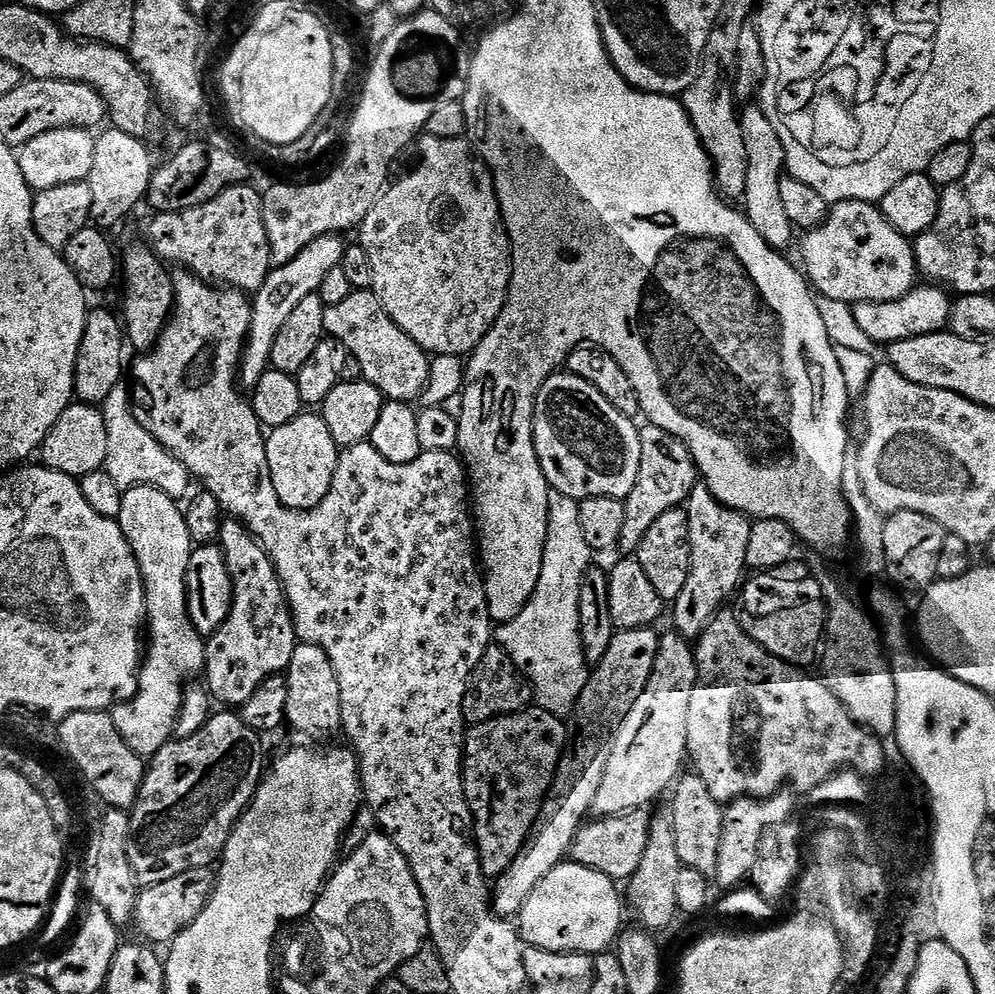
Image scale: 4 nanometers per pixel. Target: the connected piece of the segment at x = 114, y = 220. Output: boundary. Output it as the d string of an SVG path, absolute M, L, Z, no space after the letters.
M115 126L109 132L99 133L94 152L94 170L90 170L86 183L90 186L92 220L97 225L120 224L139 204L145 203L154 167L154 159L139 136L131 136Z

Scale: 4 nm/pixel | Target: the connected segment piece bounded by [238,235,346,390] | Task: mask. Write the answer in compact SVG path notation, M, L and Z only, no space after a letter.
M335 235L323 236L310 242L310 246L306 246L306 250L302 250L302 254L298 254L290 262L275 265L268 273L266 282L254 293L252 325L248 331L248 342L244 346L244 358L240 362L238 373L239 383L245 389L255 388L262 374L269 371L274 350L274 338L278 338L282 326L286 326L290 314L294 314L294 309L301 304L302 298L317 295L326 274L330 274L330 270L339 268L340 263L344 261L346 244L345 241L340 240L343 239Z

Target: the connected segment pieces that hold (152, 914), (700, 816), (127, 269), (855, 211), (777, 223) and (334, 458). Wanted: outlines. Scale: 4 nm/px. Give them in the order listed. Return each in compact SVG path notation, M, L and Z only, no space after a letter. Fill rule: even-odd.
M195 868L186 874L178 874L178 878L147 885L136 897L134 928L145 936L141 937L156 946L171 945L174 937L190 926L190 922L194 922L194 918L198 918L208 905L214 887L214 876L210 873L208 868Z
M697 774L681 775L671 796L670 807L674 814L674 834L678 838L681 865L698 870L710 878L715 877L724 829L725 809L721 801L715 800L706 788L706 782Z
M141 242L136 244L128 253L122 256L122 284L124 280L124 312L122 311L122 320L126 340L129 345L132 344L137 349L137 353L143 354L151 352L155 348L156 343L160 341L160 336L164 332L164 328L171 320L176 303L176 286L173 277L168 276L169 269L166 267L165 261L161 260L147 243Z
M844 200L828 209L828 217L816 228L803 233L800 252L804 255L803 271L813 289L826 299L838 299L855 306L862 302L894 302L911 292L918 284L916 249L913 241L894 230L875 203L867 200Z
M749 103L740 114L742 138L746 141L748 159L748 182L742 200L743 203L748 203L746 215L752 225L766 238L772 248L784 250L794 235L790 218L786 218L786 206L782 206L782 186L786 183L784 147L782 138L778 138L773 117L759 103L757 104Z
M301 414L286 422L286 426L271 429L266 436L266 454L274 490L280 501L288 508L317 508L334 482L341 451L340 445L334 442L330 434L330 426L326 426L320 414Z

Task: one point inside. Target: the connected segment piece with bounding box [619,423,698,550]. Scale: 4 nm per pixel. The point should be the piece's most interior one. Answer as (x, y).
(668, 475)

